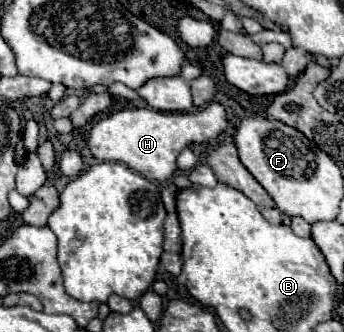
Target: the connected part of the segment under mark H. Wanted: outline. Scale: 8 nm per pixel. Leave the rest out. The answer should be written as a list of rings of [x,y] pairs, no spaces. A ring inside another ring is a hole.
[[[210,102],[200,112],[160,112],[154,108],[128,108],[98,120],[88,138],[92,156],[108,162],[122,162],[128,168],[176,168],[178,154],[192,146],[218,138],[228,128],[226,108]]]

